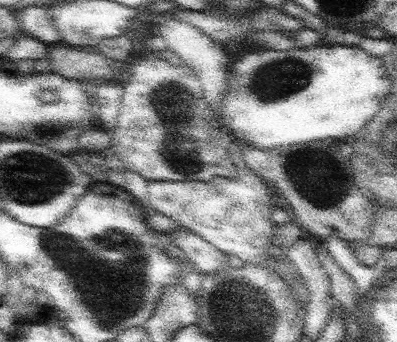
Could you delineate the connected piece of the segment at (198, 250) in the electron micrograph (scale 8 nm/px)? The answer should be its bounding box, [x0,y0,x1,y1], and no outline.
[167,227,230,274]

